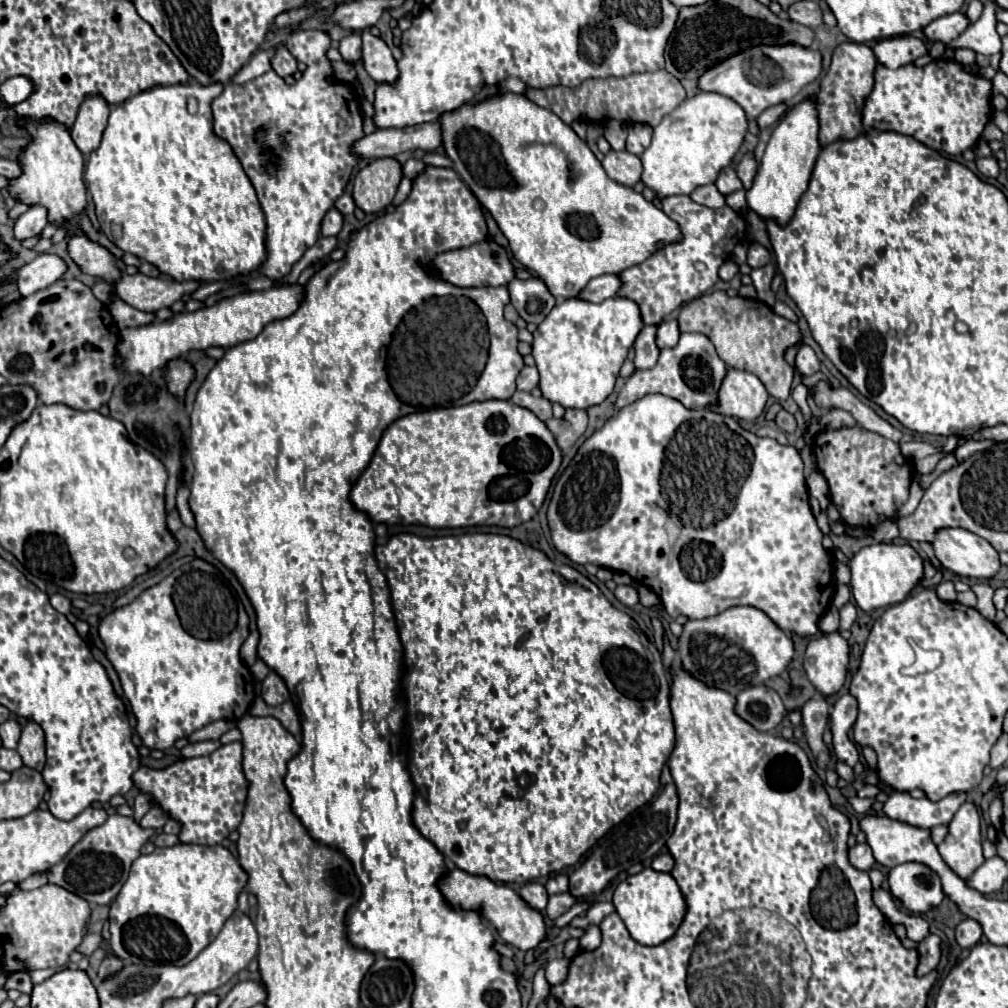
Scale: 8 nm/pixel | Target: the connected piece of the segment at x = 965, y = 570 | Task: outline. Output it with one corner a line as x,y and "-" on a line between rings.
965,528
937,530
931,546
941,566
957,576
987,580
999,572
997,550

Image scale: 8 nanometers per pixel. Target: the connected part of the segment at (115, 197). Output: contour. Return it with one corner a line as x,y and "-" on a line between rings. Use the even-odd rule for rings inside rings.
171,84
171,86
153,86
151,90
143,90
137,96
131,96
123,104
111,110
107,128
103,132
101,144
97,150
93,150
85,162
85,172
83,172
83,182
93,198
95,204
95,214
101,224
101,230
107,234
111,242
115,242
123,252
131,252
137,258
155,264
163,274
169,274
175,280
199,280
199,282
211,282
211,280
229,280
237,274
249,274
257,270
263,260
265,260
265,216
261,212
255,188
251,180
245,176
245,170
241,168
241,162
237,160
233,148
225,144
215,132
213,132
213,114
211,114
211,102
221,94
223,84
211,84
211,86
201,86
201,84
-
195,96
199,100
199,110
197,114
187,112
187,98

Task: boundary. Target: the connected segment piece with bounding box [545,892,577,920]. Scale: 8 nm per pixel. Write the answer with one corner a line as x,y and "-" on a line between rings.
565,892
565,894
555,894
555,896
549,898
547,908
545,908
545,914
547,914
547,918
555,920
555,918
559,918
563,912
567,912
575,902
577,902
577,900
575,900
569,892

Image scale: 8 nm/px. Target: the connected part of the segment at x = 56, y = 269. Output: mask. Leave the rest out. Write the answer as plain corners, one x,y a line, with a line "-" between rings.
39,254
33,262
19,268
15,284
21,296
29,296
37,290
51,286
65,274
65,262
57,254

